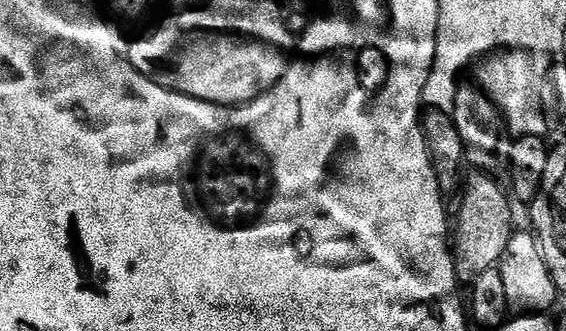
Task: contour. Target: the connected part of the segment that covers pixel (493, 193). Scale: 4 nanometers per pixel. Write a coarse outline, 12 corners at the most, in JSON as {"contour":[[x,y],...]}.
{"contour":[[475,170],[454,216],[457,281],[497,267],[514,231],[513,201]]}

